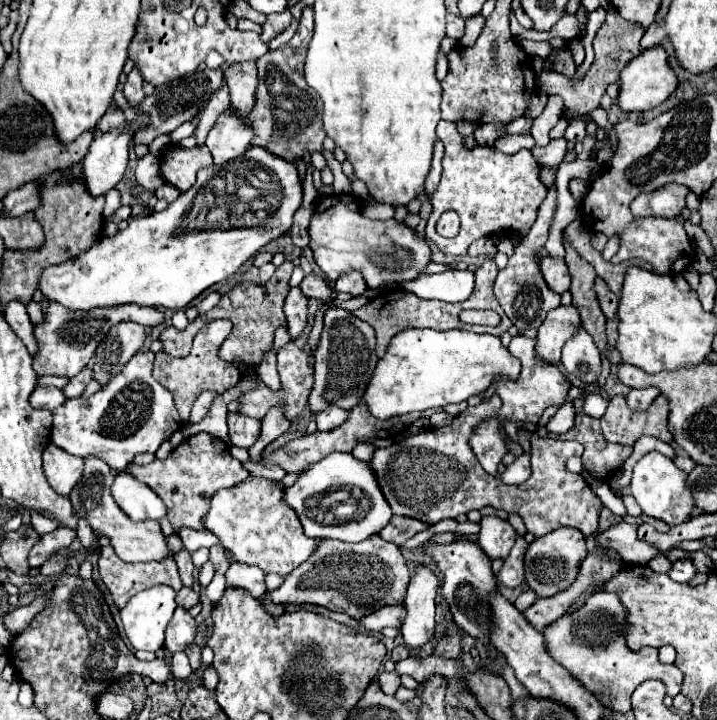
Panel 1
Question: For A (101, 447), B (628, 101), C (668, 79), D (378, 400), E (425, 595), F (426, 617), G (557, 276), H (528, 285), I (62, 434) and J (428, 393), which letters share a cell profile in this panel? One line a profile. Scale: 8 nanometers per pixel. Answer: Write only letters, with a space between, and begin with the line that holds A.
A I
B C
D J
E F
G
H

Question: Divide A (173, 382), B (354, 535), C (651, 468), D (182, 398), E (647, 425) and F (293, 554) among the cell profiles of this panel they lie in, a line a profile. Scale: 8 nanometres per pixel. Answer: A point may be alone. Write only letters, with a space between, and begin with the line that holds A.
A D
B
C
E
F

